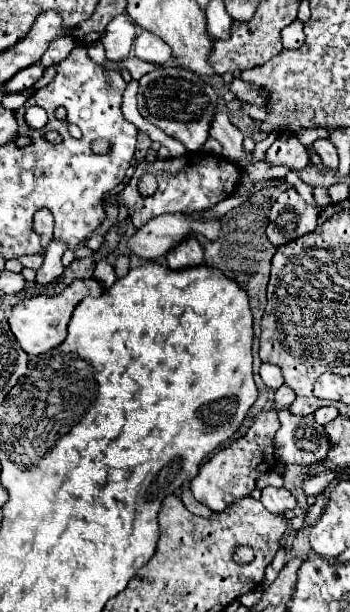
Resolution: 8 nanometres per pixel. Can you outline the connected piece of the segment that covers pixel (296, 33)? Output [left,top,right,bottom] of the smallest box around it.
[282,19,304,49]

